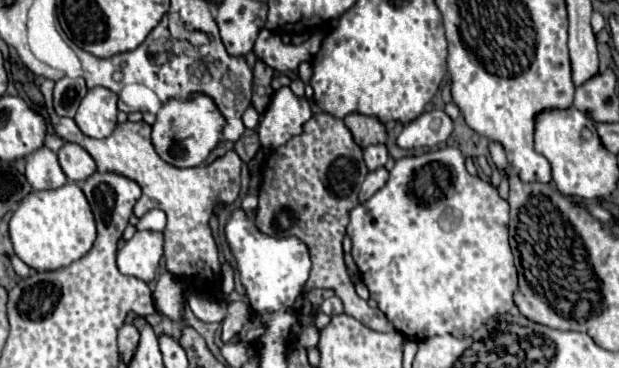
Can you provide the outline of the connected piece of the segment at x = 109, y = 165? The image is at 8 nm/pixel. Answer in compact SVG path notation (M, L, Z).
M44 80L40 84L40 92L46 100L46 110L54 132L64 142L80 144L96 162L98 172L114 172L134 180L142 188L142 196L134 206L134 214L140 218L152 208L160 208L168 216L168 224L164 228L164 256L166 256L166 270L174 276L182 276L194 284L198 290L208 290L218 298L224 298L218 280L220 280L220 262L218 262L218 248L212 238L208 220L214 214L218 202L232 204L240 196L240 166L242 160L234 150L216 158L210 166L194 166L194 168L176 168L164 162L150 140L150 126L146 122L124 122L114 128L108 138L88 138L80 134L80 128L74 120L62 118L52 108L52 80Z

